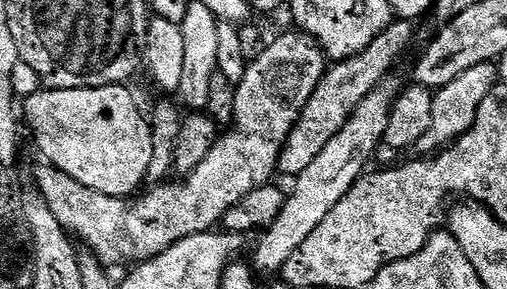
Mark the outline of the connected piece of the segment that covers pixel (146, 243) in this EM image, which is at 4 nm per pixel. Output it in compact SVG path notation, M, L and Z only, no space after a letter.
M292 32L285 33L274 41L272 38L266 44L263 55L249 62L243 79L236 85L233 120L231 128L225 131L230 133L222 132L207 157L184 179L177 179L181 181L169 179L149 187L153 189L146 188L140 195L126 199L103 195L103 191L85 187L83 183L79 183L79 179L73 179L54 165L41 163L37 169L35 188L41 192L43 199L47 199L47 207L55 211L55 219L59 219L61 226L88 252L95 254L106 267L129 267L134 263L149 261L163 255L163 251L191 235L210 232L216 226L213 224L216 221L218 224L224 218L225 212L235 207L235 203L239 203L243 195L247 195L257 185L267 185L274 180L273 173L278 172L277 161L281 157L282 147L287 143L287 135L291 135L293 124L299 119L303 107L307 107L307 99L315 95L315 87L319 87L323 79L327 68L326 53L309 34Z

